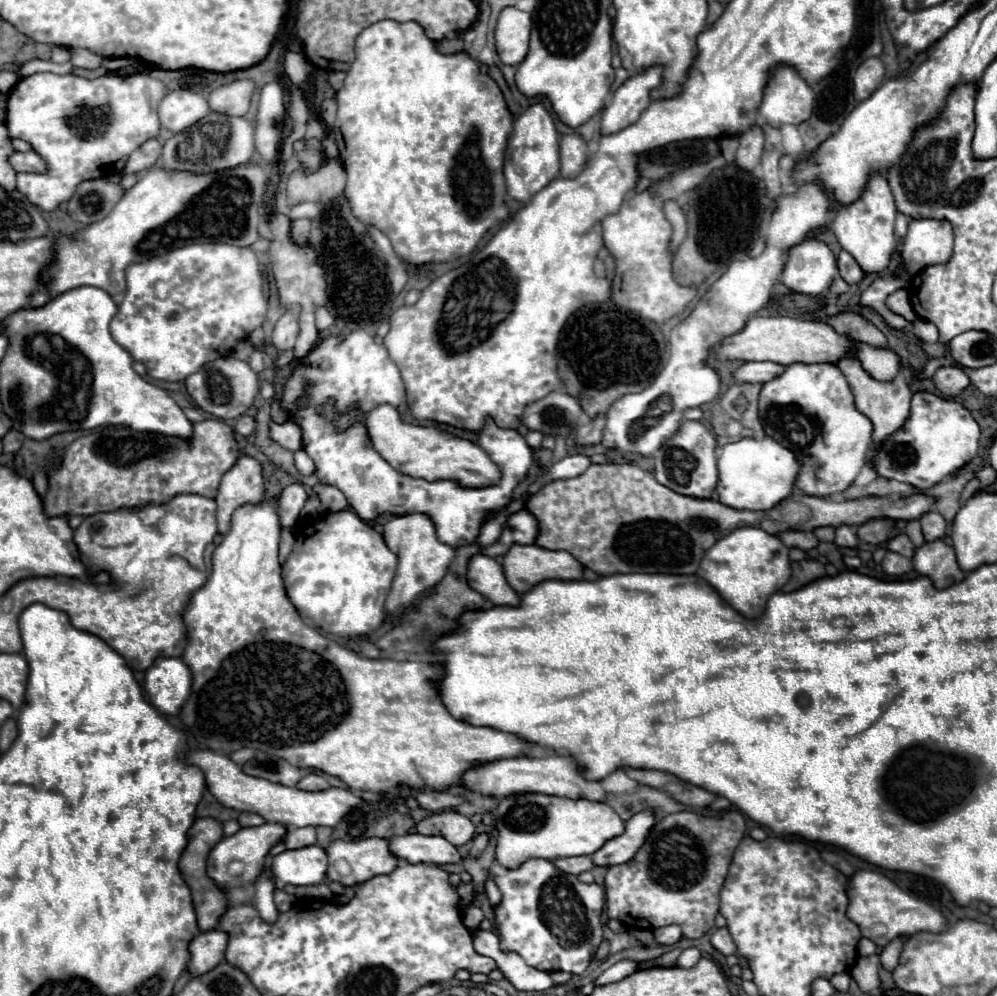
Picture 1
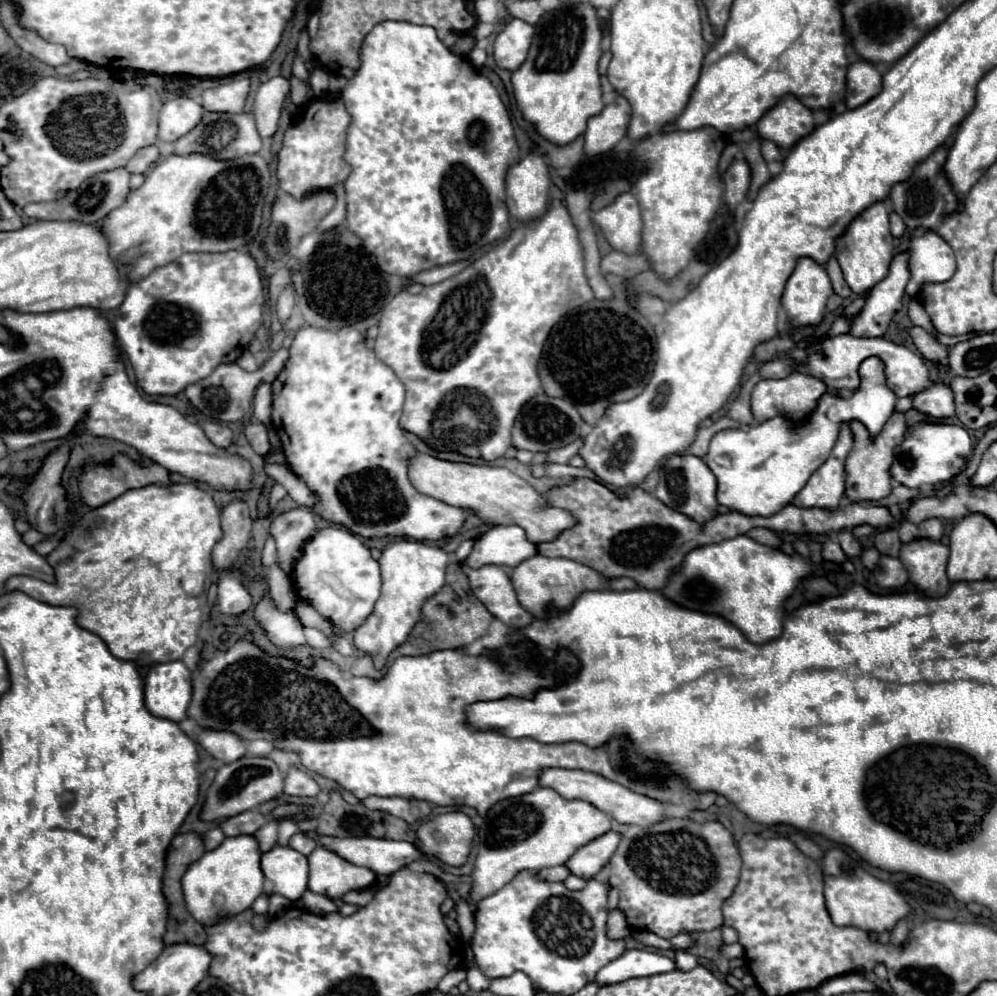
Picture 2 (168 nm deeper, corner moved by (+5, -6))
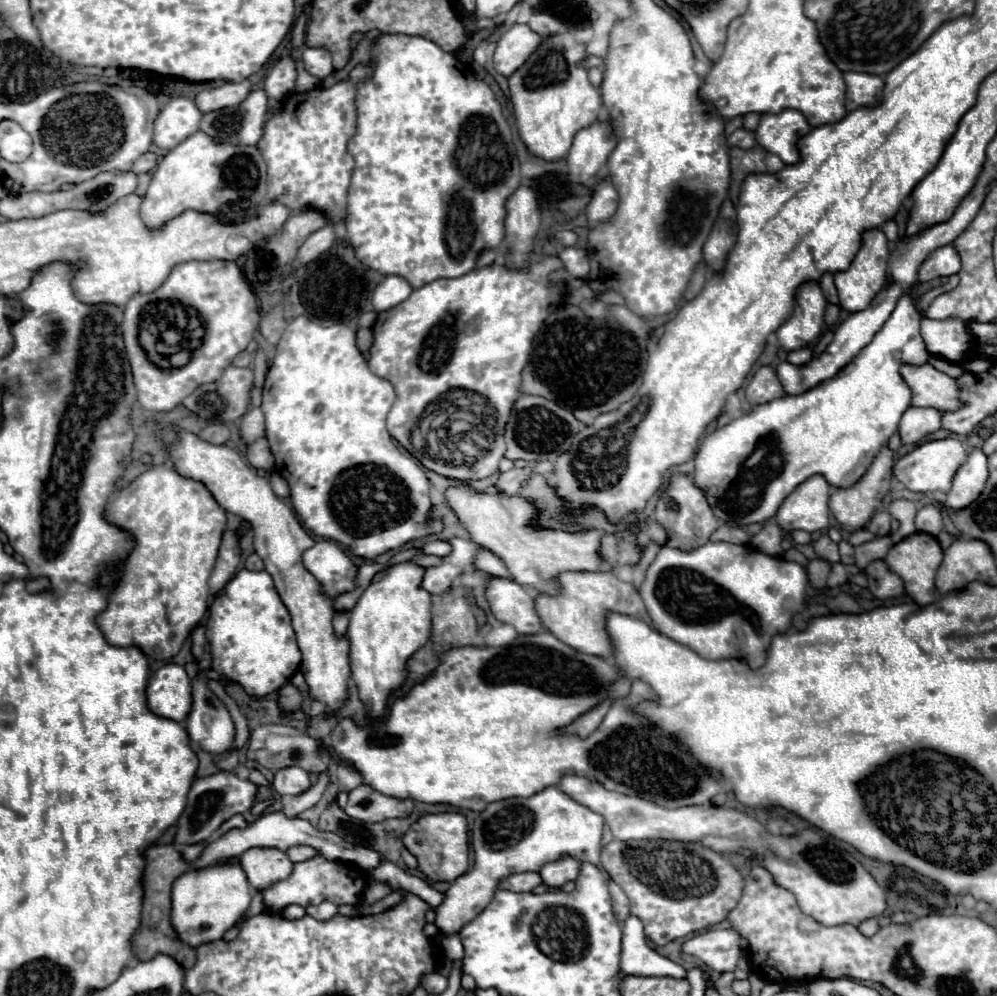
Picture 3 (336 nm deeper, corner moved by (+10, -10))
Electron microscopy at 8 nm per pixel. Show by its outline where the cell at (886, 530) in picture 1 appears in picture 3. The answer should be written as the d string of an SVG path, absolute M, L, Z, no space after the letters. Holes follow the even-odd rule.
M822 534L816 542L814 542L814 548L816 548L816 554L824 560L828 560L830 564L836 564L840 562L840 552L838 552L838 544L834 544L830 540L828 534Z

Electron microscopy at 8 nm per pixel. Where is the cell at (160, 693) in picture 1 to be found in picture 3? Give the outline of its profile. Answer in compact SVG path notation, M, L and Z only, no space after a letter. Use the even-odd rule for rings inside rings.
M166 664L150 676L146 696L148 708L162 718L182 722L192 704L192 682L180 664Z

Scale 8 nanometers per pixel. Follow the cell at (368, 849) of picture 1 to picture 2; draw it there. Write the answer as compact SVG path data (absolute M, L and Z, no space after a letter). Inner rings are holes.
M317 846L309 856L309 882L307 888L327 898L341 898L351 890L363 890L373 886L377 876L373 870L353 866L337 854Z

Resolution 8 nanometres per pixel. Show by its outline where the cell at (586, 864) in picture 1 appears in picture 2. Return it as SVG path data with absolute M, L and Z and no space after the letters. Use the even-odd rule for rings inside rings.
M553 866L553 868L543 868L535 874L537 880L547 880L547 882L563 882L569 876L569 870L565 866Z

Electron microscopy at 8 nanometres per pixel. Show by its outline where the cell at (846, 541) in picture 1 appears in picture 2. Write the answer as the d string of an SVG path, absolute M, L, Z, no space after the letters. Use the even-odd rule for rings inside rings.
M827 540L825 544L823 544L823 560L827 560L827 562L839 562L839 560L843 560L843 550L841 550L841 546L837 546L837 542L833 542L833 540Z

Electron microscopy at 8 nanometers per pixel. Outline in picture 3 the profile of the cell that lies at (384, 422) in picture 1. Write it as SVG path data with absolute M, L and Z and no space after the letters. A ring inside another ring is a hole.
M464 482L458 486L450 486L446 490L448 506L454 510L458 522L470 532L470 538L494 552L508 566L512 578L530 586L536 592L556 594L558 586L554 584L554 576L566 570L586 570L598 572L604 568L602 558L598 556L600 548L600 530L584 530L584 532L564 532L554 528L538 528L538 506L524 496L508 496L502 492L488 494L476 490L472 484Z

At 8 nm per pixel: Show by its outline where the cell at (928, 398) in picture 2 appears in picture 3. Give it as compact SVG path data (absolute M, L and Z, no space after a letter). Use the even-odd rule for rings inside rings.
M910 406L900 420L900 436L904 444L918 444L926 434L940 430L942 414L936 408Z

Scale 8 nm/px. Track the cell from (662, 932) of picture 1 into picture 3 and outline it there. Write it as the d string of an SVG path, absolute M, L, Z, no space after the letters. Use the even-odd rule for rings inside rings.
M708 930L682 944L684 954L700 958L714 972L732 972L740 958L740 934L728 930Z

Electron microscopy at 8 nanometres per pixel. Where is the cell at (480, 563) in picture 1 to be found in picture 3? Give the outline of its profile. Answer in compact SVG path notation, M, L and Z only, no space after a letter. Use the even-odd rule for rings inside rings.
M492 578L486 586L486 600L492 614L516 628L518 634L538 634L544 630L536 610L534 592L510 578Z

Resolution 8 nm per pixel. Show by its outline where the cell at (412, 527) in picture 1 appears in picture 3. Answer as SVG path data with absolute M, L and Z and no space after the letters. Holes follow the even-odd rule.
M414 562L394 564L382 580L372 582L362 592L356 606L348 612L350 624L346 638L350 642L350 668L360 700L374 716L382 716L388 694L404 682L406 660L428 642L432 596L420 586L424 574L426 568Z

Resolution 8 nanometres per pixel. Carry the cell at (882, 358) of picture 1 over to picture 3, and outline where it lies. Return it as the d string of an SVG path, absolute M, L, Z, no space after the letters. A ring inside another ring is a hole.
M902 364L900 376L912 390L912 406L932 406L940 412L962 406L954 378L938 372L930 364Z

